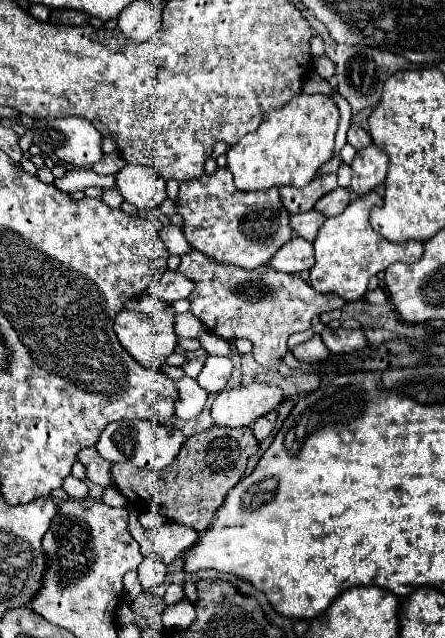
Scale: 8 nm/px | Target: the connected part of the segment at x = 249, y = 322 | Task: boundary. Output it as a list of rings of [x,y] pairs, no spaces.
[[[192,250],[180,258],[178,274],[182,274],[184,278],[194,282],[194,290],[188,296],[190,312],[202,322],[204,330],[218,334],[226,342],[238,340],[238,338],[252,340],[252,344],[254,344],[252,354],[254,354],[256,362],[262,366],[272,366],[278,358],[282,358],[286,352],[288,336],[294,332],[308,330],[314,316],[320,316],[322,312],[330,312],[330,310],[344,306],[344,300],[338,294],[320,294],[296,274],[276,272],[270,266],[244,270],[238,266],[230,266],[230,264],[214,264],[214,260],[208,260],[206,256],[202,256],[196,250]]]

